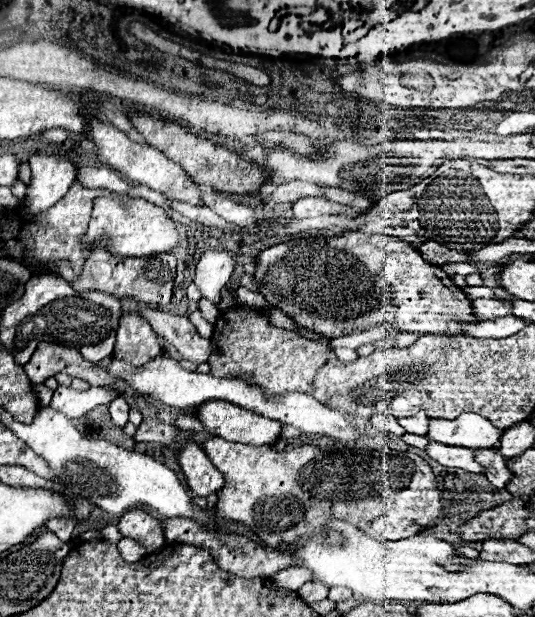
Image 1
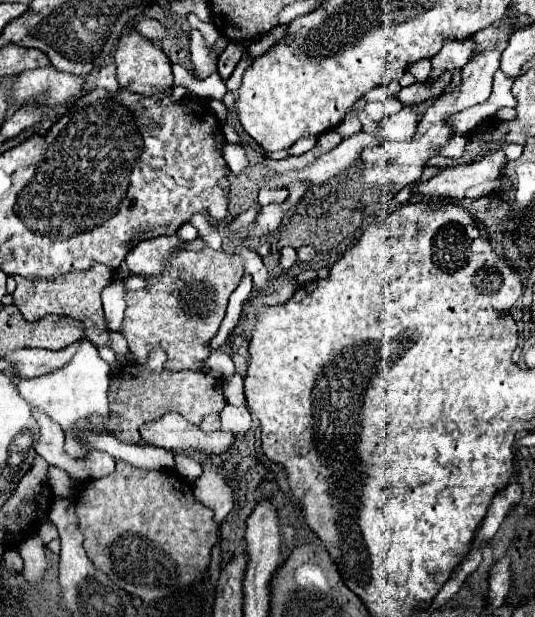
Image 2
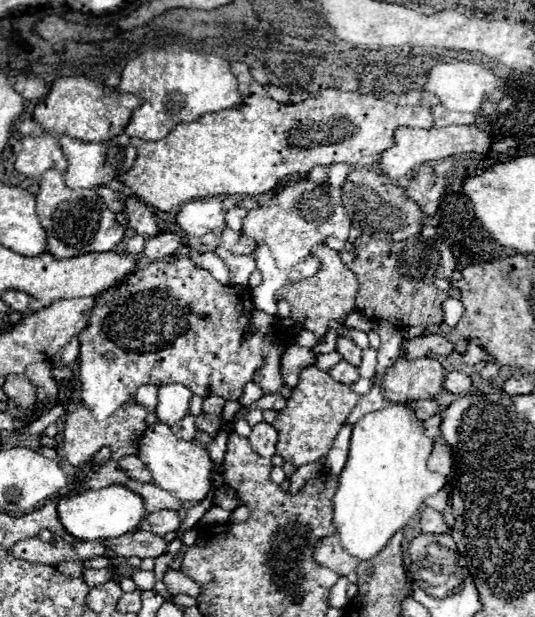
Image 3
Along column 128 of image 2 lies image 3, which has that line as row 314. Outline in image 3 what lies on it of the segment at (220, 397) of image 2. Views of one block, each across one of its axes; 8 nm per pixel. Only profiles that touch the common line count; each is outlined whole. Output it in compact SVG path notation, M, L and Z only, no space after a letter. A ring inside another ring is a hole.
M422 234L410 236L400 242L374 240L372 236L358 236L352 252L340 252L340 260L356 274L358 292L356 308L368 318L376 320L400 320L394 326L434 326L444 320L442 302L448 298L444 290L434 286L438 278L450 278L454 272L452 250L438 240Z

